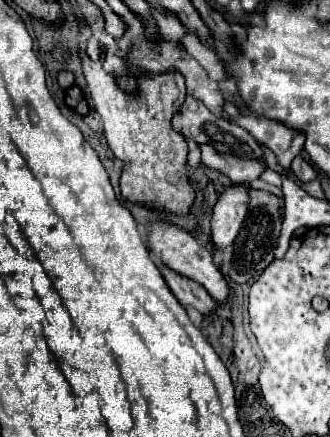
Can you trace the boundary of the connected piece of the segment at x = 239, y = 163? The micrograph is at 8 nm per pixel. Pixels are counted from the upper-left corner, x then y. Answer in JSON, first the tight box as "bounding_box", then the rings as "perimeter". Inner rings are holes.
{"bounding_box":[200,145,266,183],"perimeter":[[[202,145],[200,151],[202,151],[202,163],[228,175],[232,183],[250,183],[266,171],[262,159],[242,159],[236,155],[218,153],[210,145]]]}

